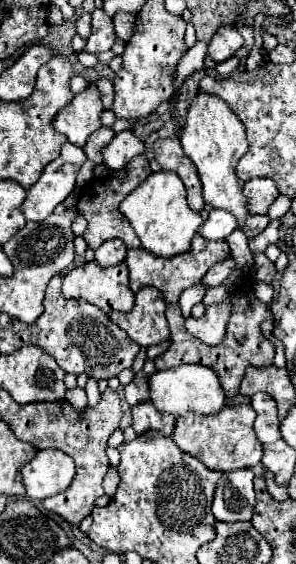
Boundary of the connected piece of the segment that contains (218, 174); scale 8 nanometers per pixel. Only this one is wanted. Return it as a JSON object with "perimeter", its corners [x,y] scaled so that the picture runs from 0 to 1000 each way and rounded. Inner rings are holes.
{"perimeter":[[[672,165],[632,200],[611,243],[605,243],[625,275],[659,289],[672,317],[686,324],[686,353],[699,367],[720,371],[760,371],[780,381],[801,385],[807,402],[828,399],[828,388],[841,385],[834,349],[821,346],[821,321],[801,314],[794,296],[801,285],[821,278],[821,271],[841,264],[828,229],[814,225],[814,215],[787,204],[774,190],[760,190],[760,179],[726,176],[713,168]]]}

